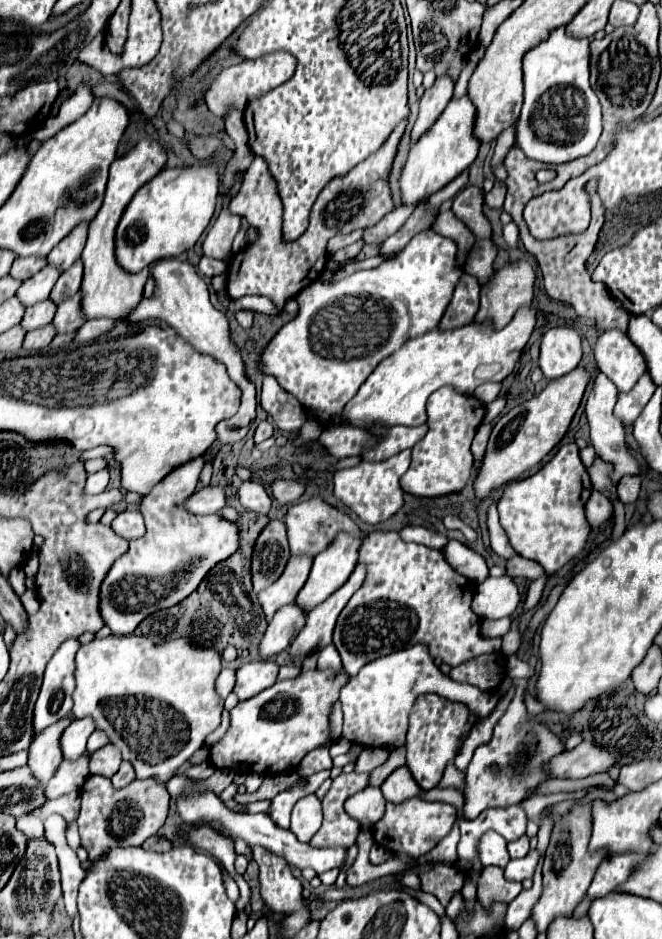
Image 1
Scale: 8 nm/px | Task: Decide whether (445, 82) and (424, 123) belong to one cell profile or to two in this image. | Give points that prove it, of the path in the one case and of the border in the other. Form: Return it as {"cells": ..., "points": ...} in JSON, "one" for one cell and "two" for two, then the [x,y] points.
{"cells":"one","points":[[432,103]]}

